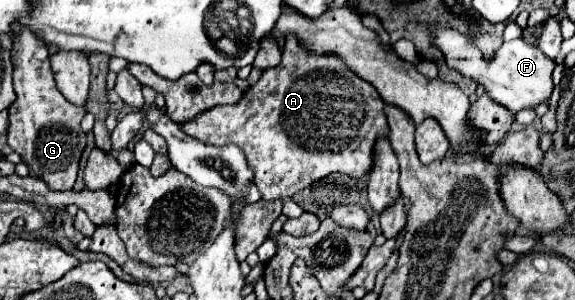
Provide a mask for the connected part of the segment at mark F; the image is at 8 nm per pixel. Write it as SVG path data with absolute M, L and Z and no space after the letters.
M429 26L429 32L433 34L435 48L445 56L445 62L461 72L463 76L471 78L479 86L485 88L489 98L505 108L509 112L519 112L523 108L535 108L539 102L547 100L553 92L553 68L555 62L545 56L537 46L529 46L523 42L523 38L503 42L497 52L493 52L491 58L485 58L483 52L475 46L471 38L467 38L463 32L457 32L455 28L445 26Z

